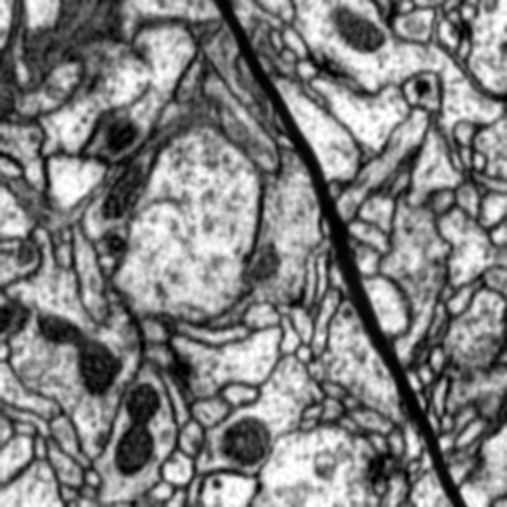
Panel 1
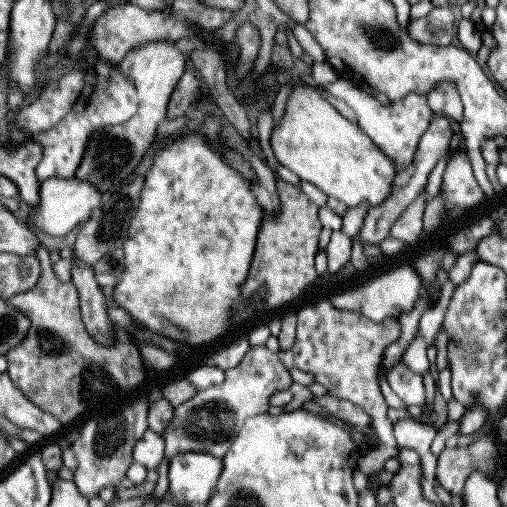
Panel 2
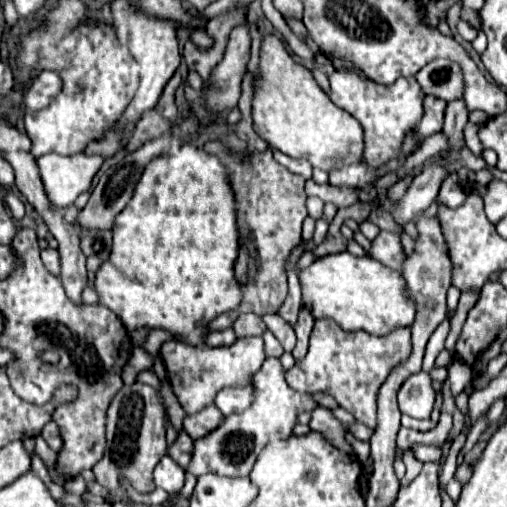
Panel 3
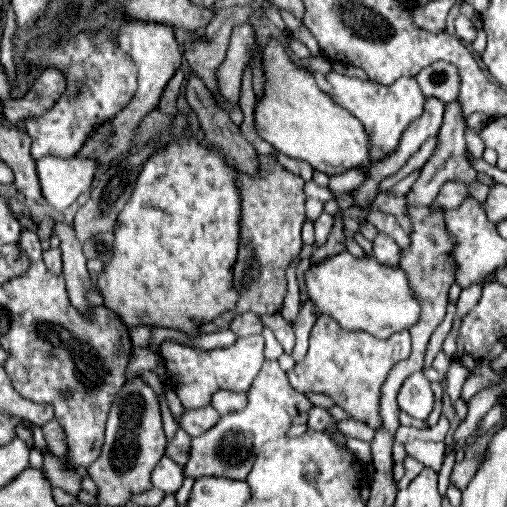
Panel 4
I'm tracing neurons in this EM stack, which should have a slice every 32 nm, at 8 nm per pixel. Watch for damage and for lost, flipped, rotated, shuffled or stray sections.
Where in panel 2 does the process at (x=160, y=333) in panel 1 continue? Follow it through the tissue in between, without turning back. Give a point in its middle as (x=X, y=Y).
(x=154, y=356)

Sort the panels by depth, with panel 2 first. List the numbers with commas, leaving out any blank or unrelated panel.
2, 1, 4, 3

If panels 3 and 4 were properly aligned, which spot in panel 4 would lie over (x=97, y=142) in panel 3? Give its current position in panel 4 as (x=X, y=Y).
(x=97, y=142)

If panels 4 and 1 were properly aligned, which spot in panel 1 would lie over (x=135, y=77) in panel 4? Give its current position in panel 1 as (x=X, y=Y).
(x=149, y=69)

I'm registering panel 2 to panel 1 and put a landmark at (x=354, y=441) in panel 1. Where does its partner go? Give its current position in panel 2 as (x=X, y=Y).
(x=328, y=429)

